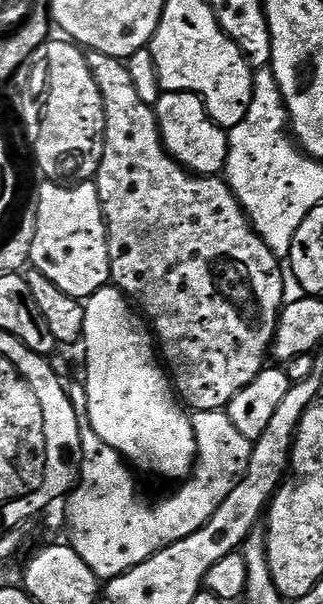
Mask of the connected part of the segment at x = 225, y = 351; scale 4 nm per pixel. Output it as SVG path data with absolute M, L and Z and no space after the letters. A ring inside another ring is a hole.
M96 50L87 54L87 63L93 72L93 80L97 80L97 88L101 88L101 100L105 104L105 144L103 145L101 164L93 181L101 200L103 218L107 221L111 282L123 294L126 294L128 299L145 315L146 321L157 339L162 361L169 371L169 377L178 397L192 411L223 410L231 403L233 396L237 396L237 392L241 392L241 388L245 388L245 384L252 382L268 365L271 343L275 340L275 329L279 323L279 314L285 305L285 297L283 298L284 267L283 270L279 267L282 266L280 259L276 258L274 252L260 240L259 235L251 226L250 220L247 219L247 214L241 208L241 204L233 196L233 192L227 187L226 181L222 177L193 174L190 170L184 170L168 154L159 135L159 125L155 119L152 103L146 102L139 95L139 90L135 87L134 76L127 71L128 63L113 56L105 56Z

